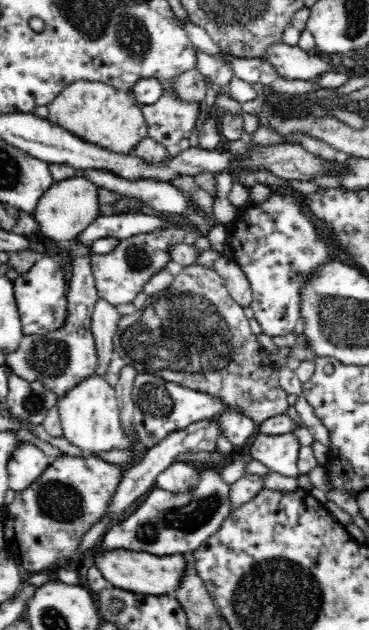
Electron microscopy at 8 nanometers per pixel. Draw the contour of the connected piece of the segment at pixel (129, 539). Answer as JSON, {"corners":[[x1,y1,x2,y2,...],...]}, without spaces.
{"corners":[[196,464,197,485,188,492,173,494,155,486,132,510,110,525,97,545,74,566,86,580,89,569,95,570,96,558,120,548,132,552,149,552,156,556,193,553,214,536,223,520,233,511,230,501,230,484,222,479,221,467]]}

